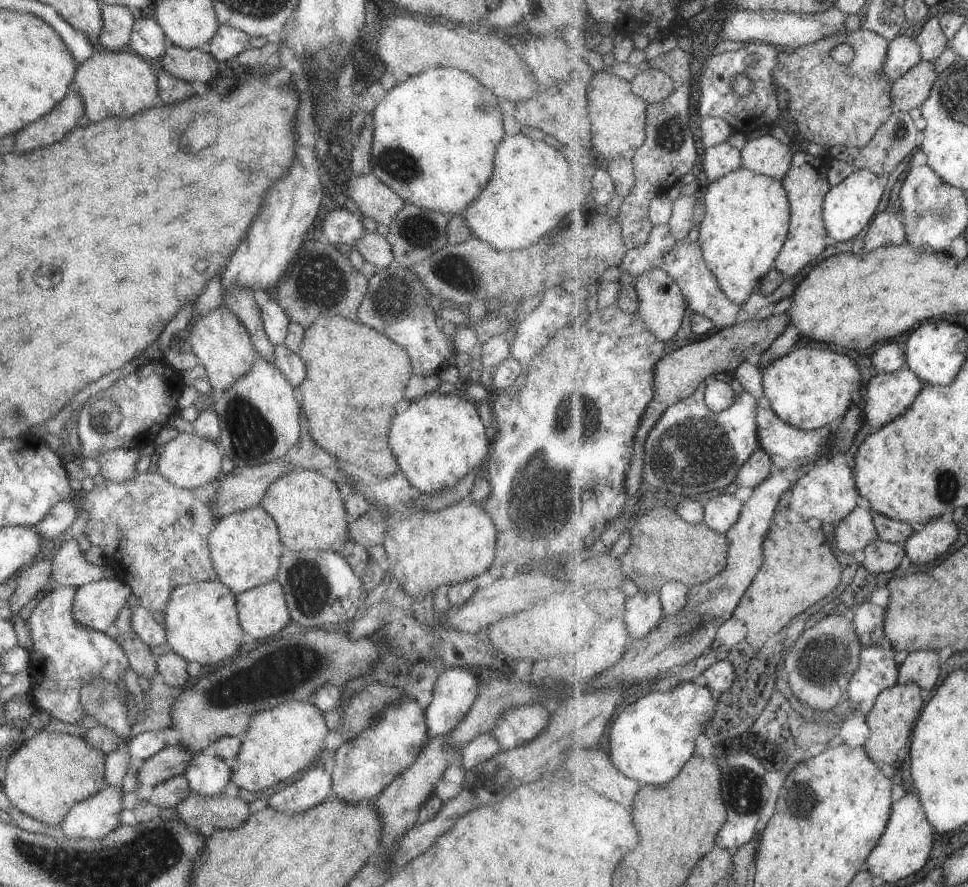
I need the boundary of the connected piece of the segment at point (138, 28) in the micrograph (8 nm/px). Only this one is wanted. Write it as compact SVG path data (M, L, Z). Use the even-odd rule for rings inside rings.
M149 13L132 24L125 50L155 64L164 53L167 42Z

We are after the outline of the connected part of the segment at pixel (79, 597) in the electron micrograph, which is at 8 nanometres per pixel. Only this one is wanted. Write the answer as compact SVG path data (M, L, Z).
M120 578L96 580L77 587L71 616L95 632L104 632L125 606L131 589Z

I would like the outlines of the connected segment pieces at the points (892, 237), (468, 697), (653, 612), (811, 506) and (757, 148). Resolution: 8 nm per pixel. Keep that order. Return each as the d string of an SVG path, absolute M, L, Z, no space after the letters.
M882 211L872 220L868 228L867 236L864 238L865 252L905 244L907 235L905 225L897 216Z
M457 667L442 668L431 690L431 701L423 710L427 738L432 739L445 736L460 723L460 720L473 704L479 685L473 670Z
M640 590L627 602L626 621L634 640L645 638L666 619L666 616L659 592L646 593Z
M841 457L819 459L813 463L794 483L786 502L788 508L797 512L803 520L816 524L828 522L834 527L863 503L854 470Z
M771 135L750 140L742 150L743 167L782 181L792 167L795 150Z

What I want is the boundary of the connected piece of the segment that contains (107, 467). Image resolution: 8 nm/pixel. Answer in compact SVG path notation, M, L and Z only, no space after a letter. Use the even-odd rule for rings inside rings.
M111 449L99 453L95 459L99 465L99 473L104 480L120 483L133 478L136 472L136 460L141 457L135 449Z

